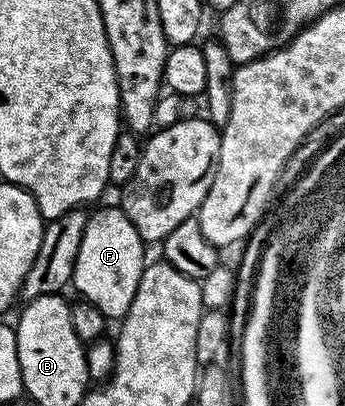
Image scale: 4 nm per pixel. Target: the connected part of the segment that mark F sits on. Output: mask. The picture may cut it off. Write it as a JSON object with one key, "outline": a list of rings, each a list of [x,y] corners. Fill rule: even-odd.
{"outline":[[[123,207],[100,208],[89,215],[82,242],[78,246],[78,258],[74,262],[71,287],[81,301],[93,304],[106,318],[122,318],[130,310],[130,302],[134,302],[134,294],[138,290],[138,282],[146,267],[144,260],[146,243],[134,230],[134,224],[124,213]]]}

